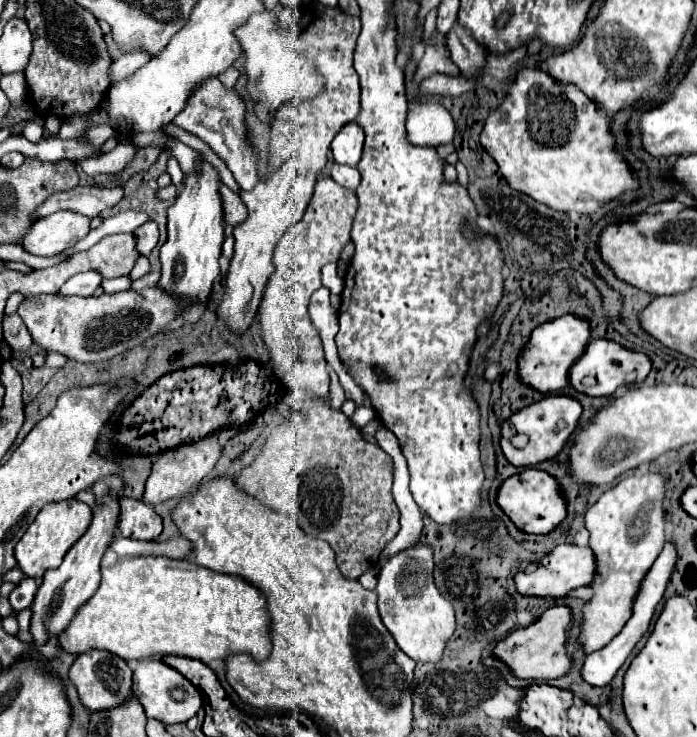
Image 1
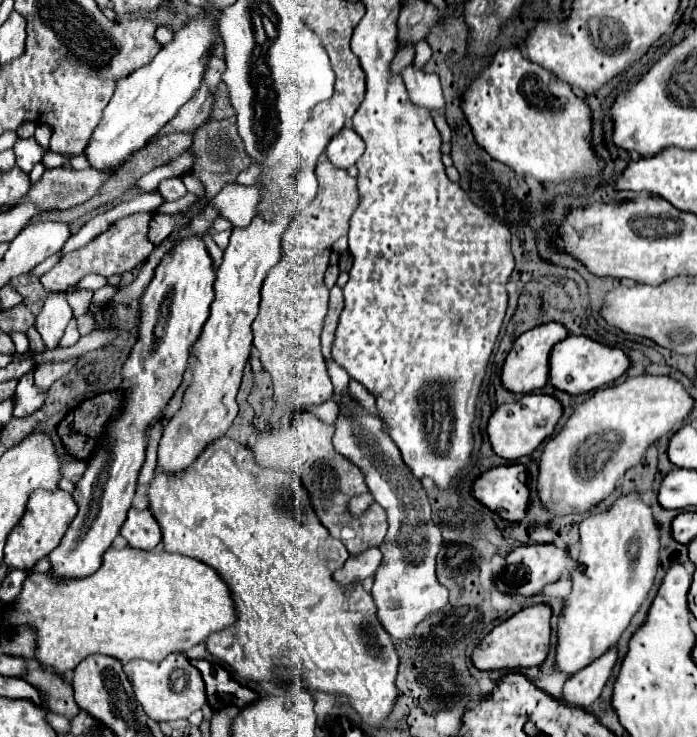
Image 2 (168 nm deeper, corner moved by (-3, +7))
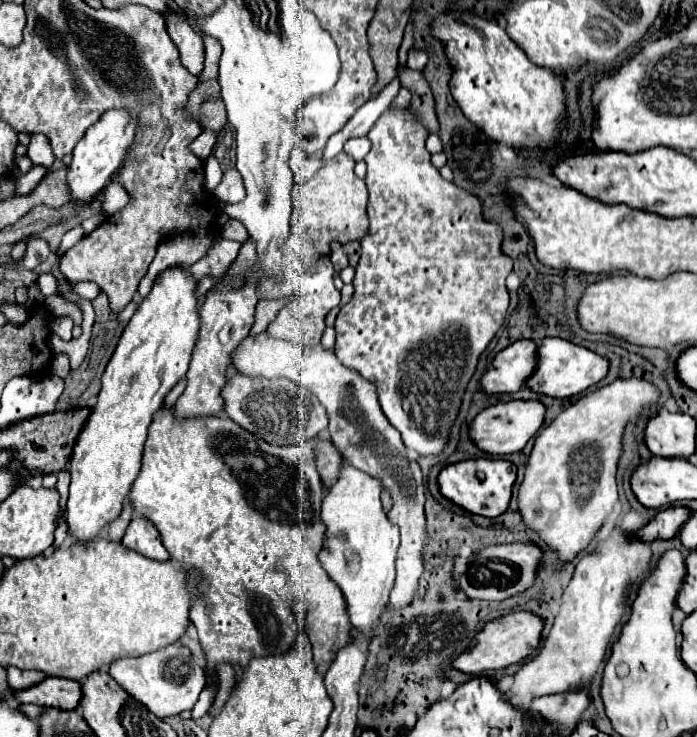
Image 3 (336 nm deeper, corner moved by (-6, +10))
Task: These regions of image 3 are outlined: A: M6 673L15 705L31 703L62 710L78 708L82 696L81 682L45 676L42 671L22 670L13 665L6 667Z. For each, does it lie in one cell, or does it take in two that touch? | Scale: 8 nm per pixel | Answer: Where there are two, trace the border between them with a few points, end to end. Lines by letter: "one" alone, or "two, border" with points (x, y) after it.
A: two, border (46, 678), (26, 688), (14, 688), (12, 690)

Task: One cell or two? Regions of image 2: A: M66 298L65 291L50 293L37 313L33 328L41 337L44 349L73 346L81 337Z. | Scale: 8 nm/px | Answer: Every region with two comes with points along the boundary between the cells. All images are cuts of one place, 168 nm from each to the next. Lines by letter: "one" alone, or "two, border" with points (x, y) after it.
A: two, border (73, 317), (65, 326), (58, 342), (59, 346)

